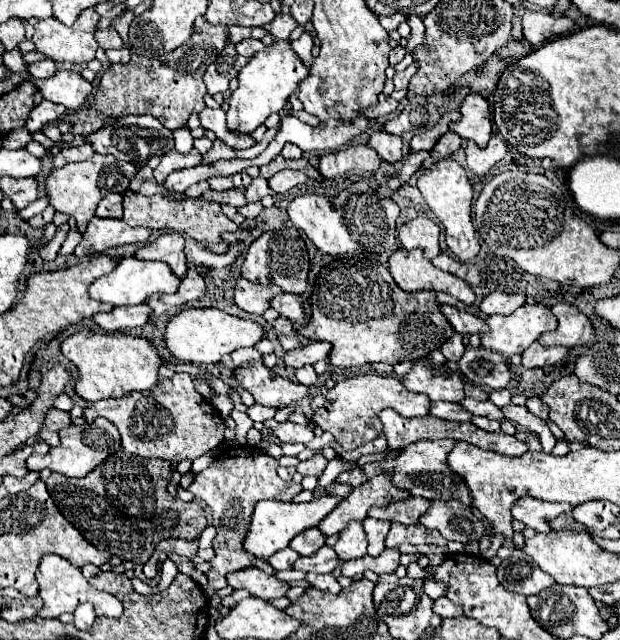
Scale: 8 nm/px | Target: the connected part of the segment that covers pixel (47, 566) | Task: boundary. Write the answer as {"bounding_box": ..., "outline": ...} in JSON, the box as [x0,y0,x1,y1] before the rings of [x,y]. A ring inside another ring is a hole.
{"bounding_box":[36,555,122,619],"outline":[[[44,555],[40,565],[38,565],[38,571],[36,571],[36,581],[38,581],[38,595],[40,599],[44,601],[42,609],[38,611],[40,617],[48,617],[48,619],[56,619],[60,617],[62,613],[74,613],[76,605],[84,603],[84,601],[90,601],[94,605],[94,611],[98,617],[120,617],[122,615],[122,603],[110,595],[110,593],[104,593],[104,591],[98,591],[94,589],[84,577],[82,577],[82,571],[72,565],[70,561],[58,557],[58,555]]]}

